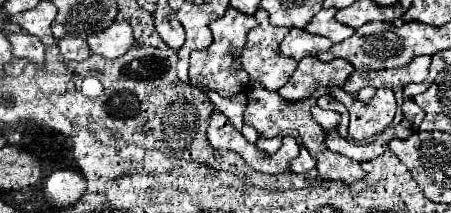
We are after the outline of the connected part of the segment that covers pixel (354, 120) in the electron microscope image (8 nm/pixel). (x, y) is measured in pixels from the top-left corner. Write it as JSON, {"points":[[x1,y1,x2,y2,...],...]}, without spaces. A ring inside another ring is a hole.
{"points":[[329,87,329,93,347,107,350,115,348,134,356,141,381,133,395,117,395,95,391,89,379,89,369,105,356,101,356,93,347,93,339,87]]}

